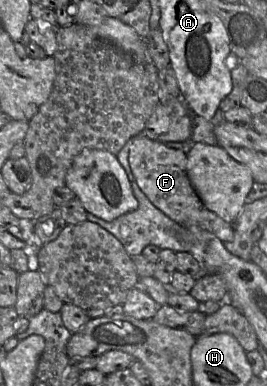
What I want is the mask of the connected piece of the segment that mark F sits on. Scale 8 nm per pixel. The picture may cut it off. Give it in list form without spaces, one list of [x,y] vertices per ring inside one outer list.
[[[140,133],[130,147],[128,162],[138,187],[151,203],[171,220],[182,227],[197,225],[215,234],[222,242],[233,240],[234,224],[226,222],[207,209],[191,184],[186,171],[185,152]]]

